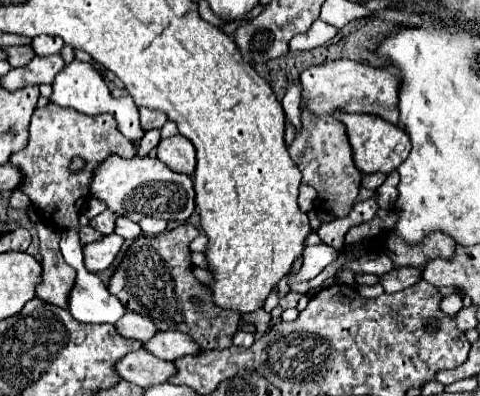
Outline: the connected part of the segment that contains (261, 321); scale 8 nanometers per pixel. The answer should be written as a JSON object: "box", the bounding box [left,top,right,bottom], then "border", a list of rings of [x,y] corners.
{"box":[242,309,271,334],"border":[[[264,309],[242,315],[242,319],[248,323],[255,324],[256,332],[265,334],[270,328],[271,314]]]}

